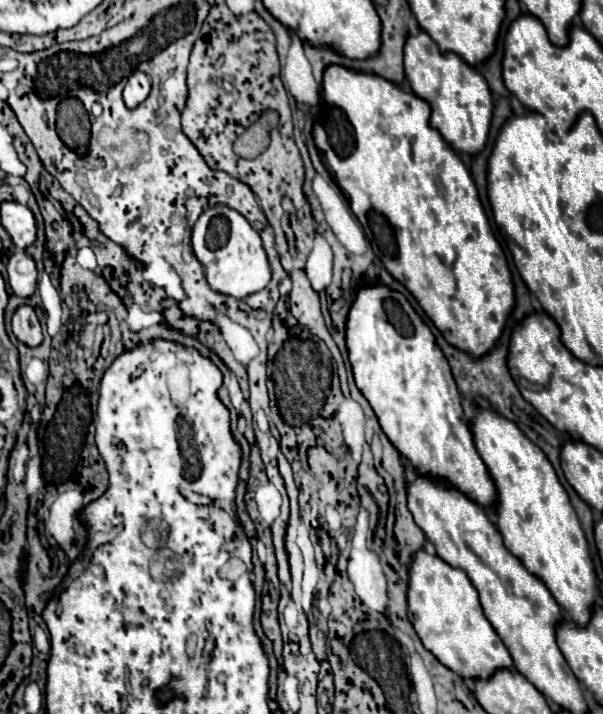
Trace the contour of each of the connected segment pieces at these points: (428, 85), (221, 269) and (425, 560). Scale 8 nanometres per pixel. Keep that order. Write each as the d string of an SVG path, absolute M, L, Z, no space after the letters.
M424 30L406 38L404 68L412 92L430 102L430 122L434 128L438 128L444 140L452 144L456 152L480 152L488 140L488 128L492 120L492 94L484 76L474 66L466 64L458 54L440 52L436 42Z
M214 206L200 214L192 228L192 250L198 262L204 266L204 278L208 286L222 296L242 300L262 290L270 282L270 266L262 248L262 240L258 232L246 222L246 218L236 210Z
M418 550L408 568L408 620L430 650L444 666L452 668L462 678L488 678L498 668L512 668L512 658L486 620L478 602L478 592L466 572L452 568L438 556Z

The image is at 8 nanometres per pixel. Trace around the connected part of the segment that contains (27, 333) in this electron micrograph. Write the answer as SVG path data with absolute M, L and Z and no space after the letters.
M20 306L12 316L12 332L26 346L38 346L42 342L40 322L32 306Z

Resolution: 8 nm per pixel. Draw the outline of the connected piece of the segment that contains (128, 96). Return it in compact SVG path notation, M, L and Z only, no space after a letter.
M136 72L134 76L130 76L130 82L126 82L124 86L124 104L126 108L134 110L138 108L150 94L150 78L142 72Z

